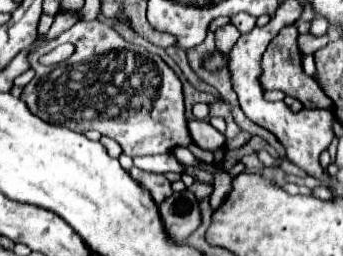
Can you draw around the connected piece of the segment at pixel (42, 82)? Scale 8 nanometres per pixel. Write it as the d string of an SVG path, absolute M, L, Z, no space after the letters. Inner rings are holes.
M77 20L59 38L35 50L29 60L37 76L23 88L21 100L41 120L75 132L97 130L119 142L131 158L167 154L191 144L177 74L157 54L123 40L113 26L101 20ZM63 42L75 44L75 54L55 66L43 66L39 58ZM109 106L115 106L115 114L107 112Z

